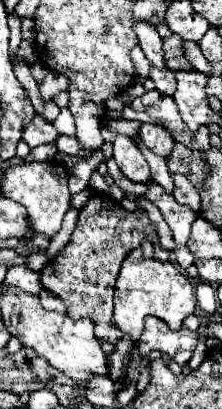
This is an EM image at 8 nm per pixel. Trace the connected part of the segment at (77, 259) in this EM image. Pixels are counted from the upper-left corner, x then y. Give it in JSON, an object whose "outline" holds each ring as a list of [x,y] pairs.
{"outline":[[[92,192],[88,202],[82,206],[80,216],[78,216],[78,226],[68,242],[68,246],[64,248],[64,252],[60,252],[56,258],[52,258],[44,270],[40,272],[40,280],[42,286],[56,294],[58,298],[64,300],[66,308],[68,308],[68,316],[72,316],[74,320],[78,318],[90,318],[96,326],[96,336],[104,342],[112,342],[116,344],[116,336],[112,336],[110,326],[114,326],[112,322],[112,294],[114,294],[114,282],[118,278],[120,266],[124,262],[124,258],[134,250],[140,248],[142,240],[150,240],[152,244],[158,242],[158,234],[156,234],[156,226],[150,222],[146,210],[142,206],[138,206],[134,212],[126,212],[118,202],[114,202],[108,194],[102,192]]]}

